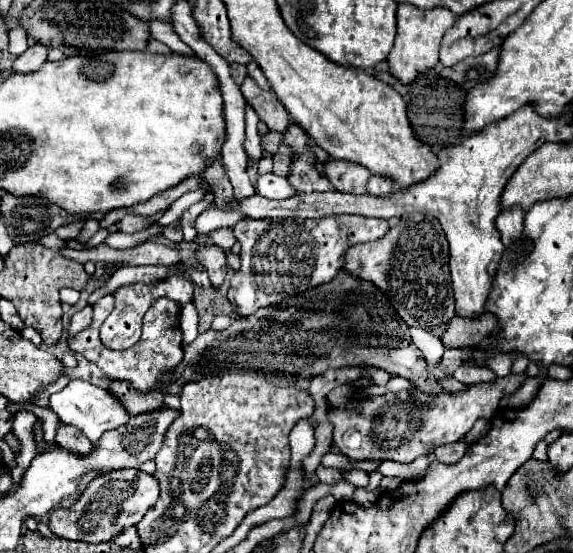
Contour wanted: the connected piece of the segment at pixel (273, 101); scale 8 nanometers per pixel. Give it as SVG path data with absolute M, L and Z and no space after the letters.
M246 76L240 90L242 90L246 104L254 108L258 118L264 120L270 130L280 130L282 134L288 130L292 120L290 120L286 108L282 106L282 102L272 92L264 92L262 88L258 88L250 76Z

